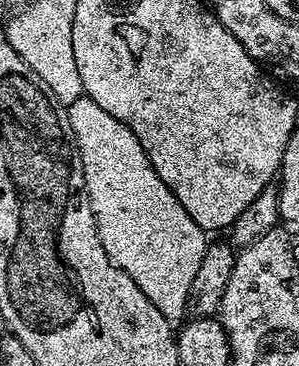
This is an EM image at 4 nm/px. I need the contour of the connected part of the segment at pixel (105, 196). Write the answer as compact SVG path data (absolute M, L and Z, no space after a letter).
M84 96L72 102L67 109L71 132L77 138L77 151L83 164L85 187L91 200L97 235L107 256L117 267L125 270L135 284L139 284L139 292L143 292L143 296L147 296L147 300L163 312L170 324L180 323L186 317L187 292L195 281L199 260L203 260L207 245L206 231L201 230L191 216L187 216L183 204L179 204L171 188L159 180L159 172L155 172L151 160L143 152L143 144L139 144L135 132L131 132L127 124L115 120L111 112L103 112L95 100Z

